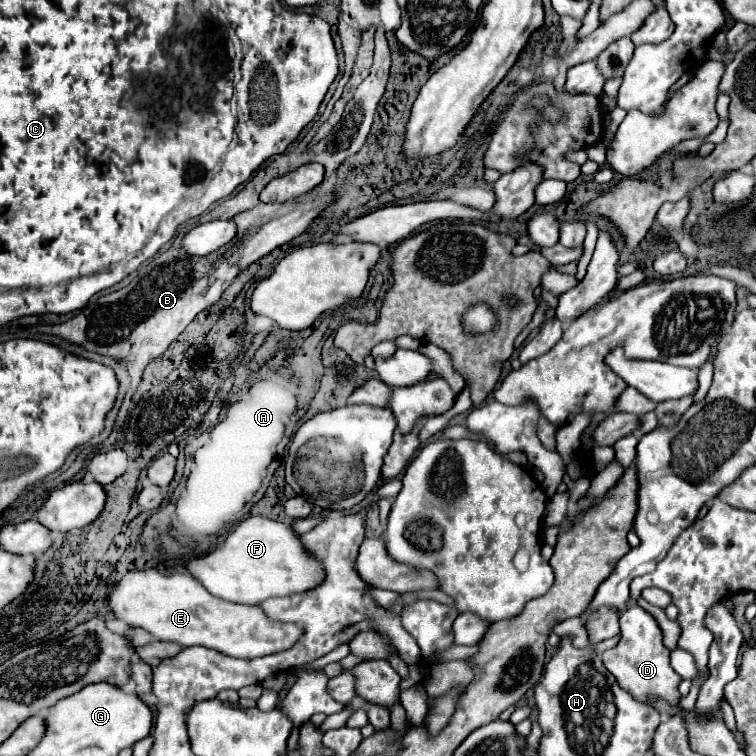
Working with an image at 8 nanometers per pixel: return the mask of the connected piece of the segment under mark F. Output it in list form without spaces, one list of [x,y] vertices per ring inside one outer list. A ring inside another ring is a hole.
[[[264,516],[242,520],[220,546],[202,558],[190,560],[186,568],[212,596],[248,606],[258,606],[268,598],[306,592],[324,582],[324,566],[312,552],[308,552],[292,526]]]

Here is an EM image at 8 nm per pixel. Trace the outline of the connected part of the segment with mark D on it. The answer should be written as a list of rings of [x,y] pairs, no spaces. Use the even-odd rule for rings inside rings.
[[[638,604],[622,612],[620,616],[620,640],[612,650],[606,650],[602,654],[604,666],[616,676],[618,684],[628,690],[634,698],[648,702],[646,698],[650,694],[660,696],[668,700],[670,704],[676,704],[680,700],[678,684],[682,678],[674,672],[670,666],[670,650],[662,644],[662,632],[656,620]]]

